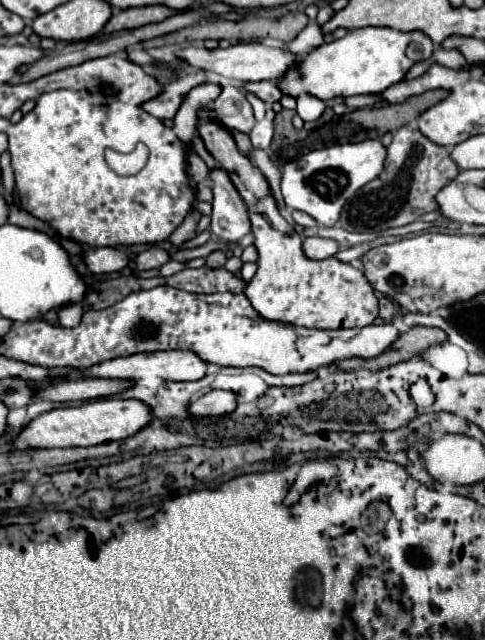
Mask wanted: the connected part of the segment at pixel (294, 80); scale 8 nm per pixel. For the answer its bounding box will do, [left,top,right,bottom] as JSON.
[280,27,434,101]

